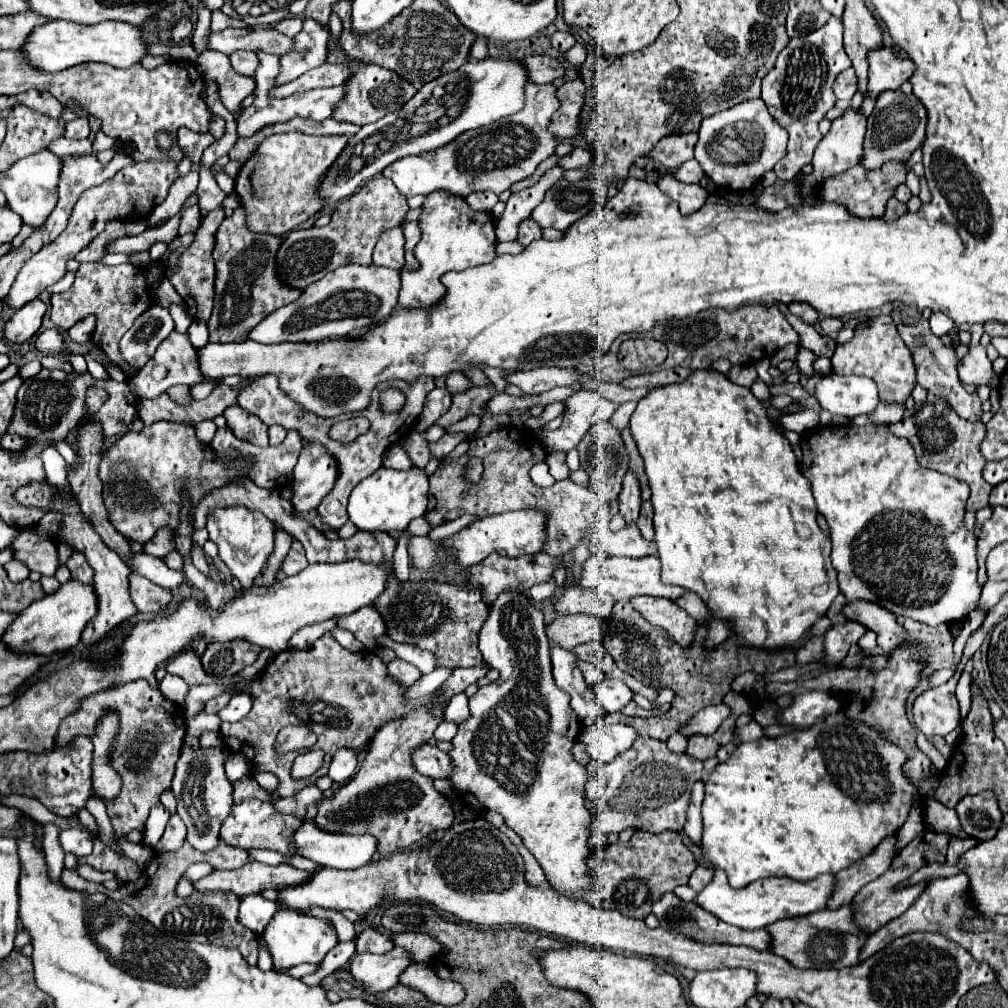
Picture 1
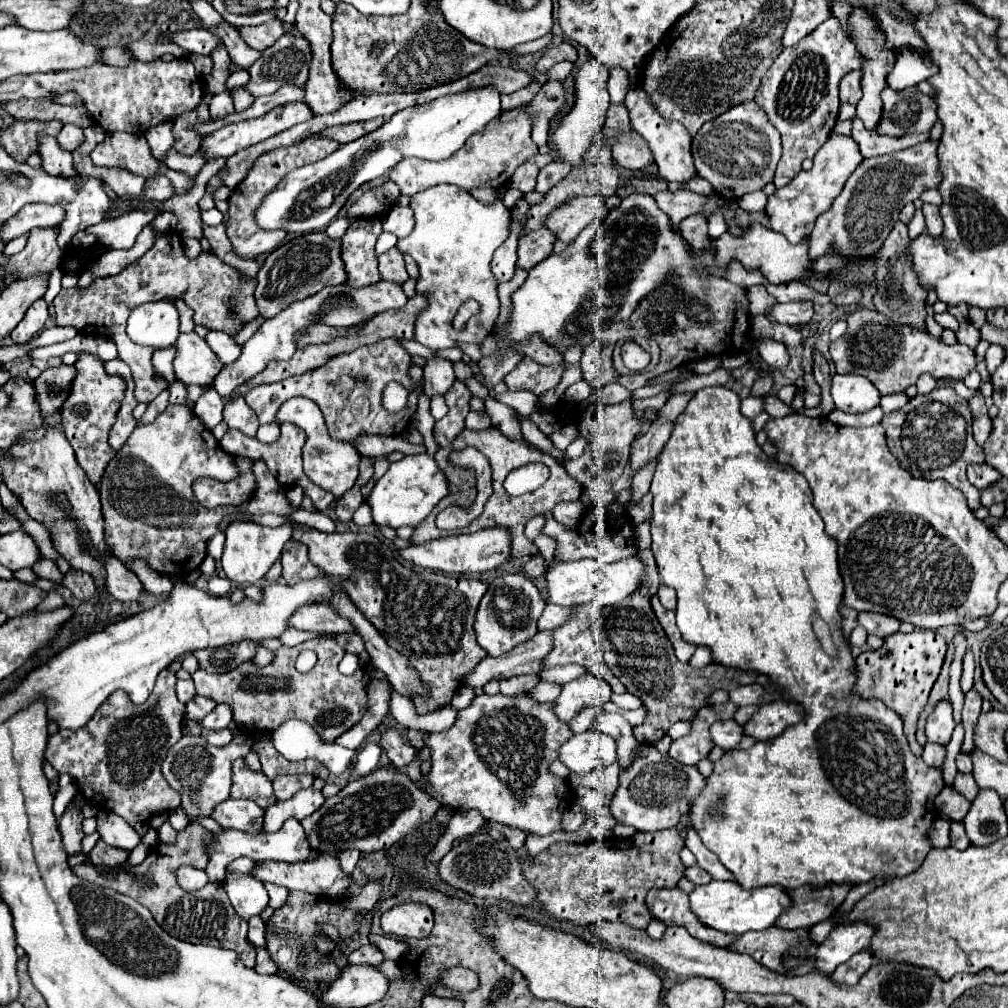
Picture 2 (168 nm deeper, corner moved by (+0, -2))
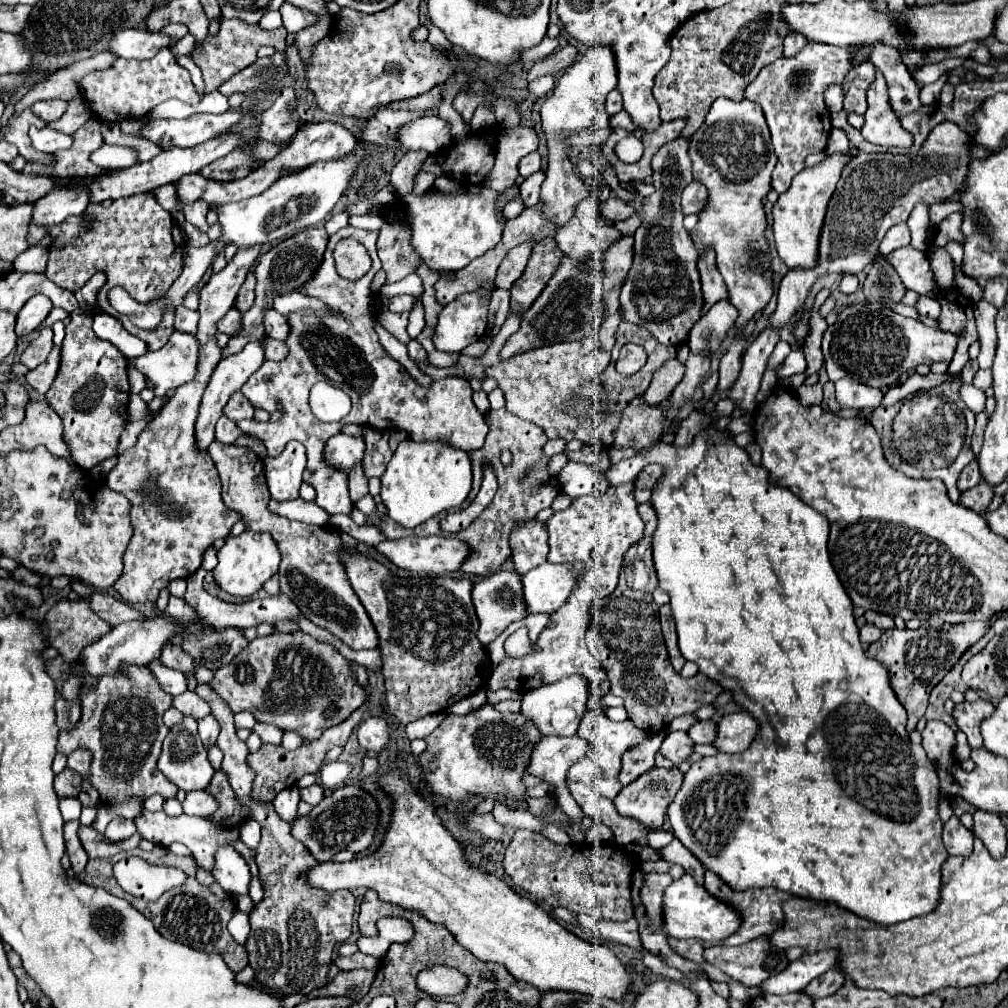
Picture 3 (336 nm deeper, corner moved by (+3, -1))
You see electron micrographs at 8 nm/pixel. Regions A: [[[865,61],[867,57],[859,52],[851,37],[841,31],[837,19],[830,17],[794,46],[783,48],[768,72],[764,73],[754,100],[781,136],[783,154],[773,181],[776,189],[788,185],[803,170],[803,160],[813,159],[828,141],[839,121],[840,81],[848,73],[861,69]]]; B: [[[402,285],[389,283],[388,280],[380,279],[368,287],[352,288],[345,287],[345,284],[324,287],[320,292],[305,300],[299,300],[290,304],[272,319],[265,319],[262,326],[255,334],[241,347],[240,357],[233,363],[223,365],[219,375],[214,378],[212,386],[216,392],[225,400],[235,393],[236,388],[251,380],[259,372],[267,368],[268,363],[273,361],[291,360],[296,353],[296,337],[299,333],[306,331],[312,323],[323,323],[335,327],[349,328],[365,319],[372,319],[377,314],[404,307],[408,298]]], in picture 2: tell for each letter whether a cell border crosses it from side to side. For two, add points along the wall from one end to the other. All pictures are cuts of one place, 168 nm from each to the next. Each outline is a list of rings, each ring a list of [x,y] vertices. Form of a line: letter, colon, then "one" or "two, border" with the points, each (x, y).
A: one
B: one

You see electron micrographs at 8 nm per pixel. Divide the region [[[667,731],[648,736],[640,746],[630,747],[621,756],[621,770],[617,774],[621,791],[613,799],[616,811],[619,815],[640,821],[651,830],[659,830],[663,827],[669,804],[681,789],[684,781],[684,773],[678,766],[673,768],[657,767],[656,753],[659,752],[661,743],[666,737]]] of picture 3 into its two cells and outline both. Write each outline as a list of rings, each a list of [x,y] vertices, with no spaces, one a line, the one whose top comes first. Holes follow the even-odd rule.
[[[667,731],[648,736],[640,746],[630,747],[621,756],[621,770],[617,774],[618,783],[621,786],[629,785],[639,775],[652,769],[656,763],[656,753],[659,752],[661,743],[666,737]]]
[[[653,766],[629,785],[622,786],[621,791],[613,799],[616,811],[619,815],[640,821],[647,829],[662,829],[669,804],[674,801],[683,781],[684,773],[678,766],[673,768]]]

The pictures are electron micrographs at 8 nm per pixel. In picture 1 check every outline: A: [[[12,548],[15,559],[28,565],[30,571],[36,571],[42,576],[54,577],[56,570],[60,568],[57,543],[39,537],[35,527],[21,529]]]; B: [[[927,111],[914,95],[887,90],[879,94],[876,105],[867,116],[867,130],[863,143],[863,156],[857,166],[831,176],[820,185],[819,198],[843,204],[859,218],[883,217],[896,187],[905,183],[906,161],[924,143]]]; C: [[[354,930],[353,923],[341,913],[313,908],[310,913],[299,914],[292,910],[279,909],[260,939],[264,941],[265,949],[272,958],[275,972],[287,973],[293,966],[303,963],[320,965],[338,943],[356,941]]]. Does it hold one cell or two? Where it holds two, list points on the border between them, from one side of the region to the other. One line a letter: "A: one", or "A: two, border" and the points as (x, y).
A: one
B: two, border (905, 163), (899, 160), (889, 160), (878, 169), (866, 169), (859, 164)
C: two, border (309, 913), (327, 918), (335, 929), (339, 942)

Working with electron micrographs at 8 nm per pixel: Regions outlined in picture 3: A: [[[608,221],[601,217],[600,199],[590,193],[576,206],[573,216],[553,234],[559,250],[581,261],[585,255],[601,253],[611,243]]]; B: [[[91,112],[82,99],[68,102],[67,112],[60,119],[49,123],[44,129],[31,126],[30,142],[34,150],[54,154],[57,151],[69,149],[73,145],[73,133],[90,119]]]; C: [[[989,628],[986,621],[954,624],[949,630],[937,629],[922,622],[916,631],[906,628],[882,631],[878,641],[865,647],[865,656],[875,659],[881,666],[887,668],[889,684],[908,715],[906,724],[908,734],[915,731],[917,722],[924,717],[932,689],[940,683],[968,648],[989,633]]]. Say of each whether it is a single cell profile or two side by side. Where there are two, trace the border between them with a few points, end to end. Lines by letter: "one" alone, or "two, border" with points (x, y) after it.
A: one
B: two, border (47, 126), (61, 130), (71, 136)
C: one

